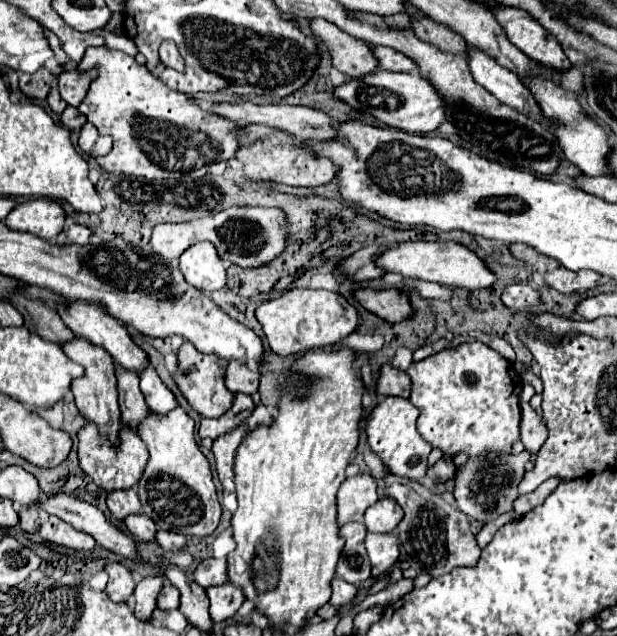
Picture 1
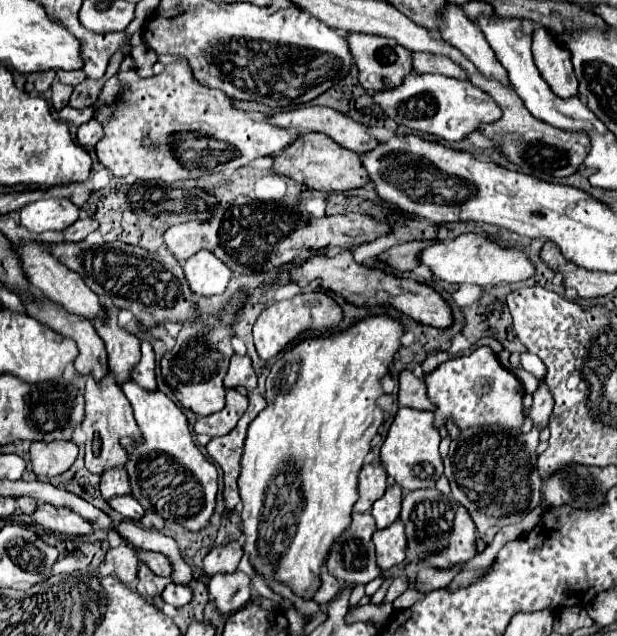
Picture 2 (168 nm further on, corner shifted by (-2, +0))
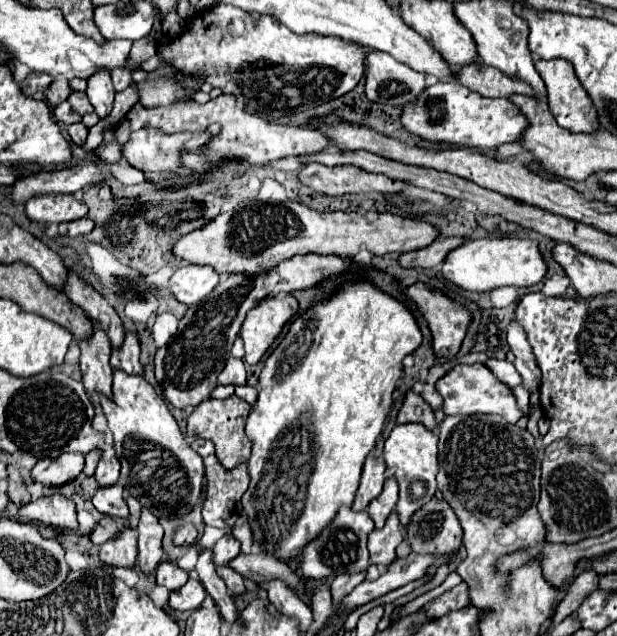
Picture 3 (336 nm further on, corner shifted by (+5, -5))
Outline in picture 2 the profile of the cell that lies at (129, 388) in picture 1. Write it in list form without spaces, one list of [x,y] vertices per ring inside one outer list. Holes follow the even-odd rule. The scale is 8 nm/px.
[[[108,309],[108,313],[112,313],[112,321],[108,321],[108,325],[94,325],[94,327],[102,337],[102,341],[106,343],[108,367],[116,383],[122,387],[124,383],[132,381],[132,369],[140,361],[140,339],[116,325],[118,309]]]

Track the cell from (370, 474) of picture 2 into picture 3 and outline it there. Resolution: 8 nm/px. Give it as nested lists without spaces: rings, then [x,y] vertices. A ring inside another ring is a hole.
[[[367,456],[361,474],[361,484],[353,502],[353,510],[365,510],[369,502],[381,494],[383,482],[385,482],[385,462],[375,456]]]

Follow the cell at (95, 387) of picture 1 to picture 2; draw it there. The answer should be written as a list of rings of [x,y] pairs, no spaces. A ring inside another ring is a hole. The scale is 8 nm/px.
[[[40,297],[40,299],[24,299],[24,305],[26,305],[26,313],[30,317],[34,317],[36,321],[40,321],[42,325],[46,325],[48,329],[56,331],[58,335],[62,337],[70,337],[76,341],[78,345],[78,351],[80,355],[76,357],[74,361],[74,367],[78,371],[78,375],[86,377],[86,375],[92,375],[94,381],[102,381],[108,373],[108,365],[106,365],[106,349],[104,349],[104,341],[100,339],[100,335],[96,333],[94,325],[90,321],[84,321],[80,317],[72,317],[70,313],[64,313],[64,309],[60,309],[58,305],[52,305],[52,301]]]

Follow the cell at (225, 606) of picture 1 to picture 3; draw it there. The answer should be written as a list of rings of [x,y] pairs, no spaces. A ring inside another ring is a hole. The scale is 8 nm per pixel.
[[[219,566],[217,572],[221,574],[221,578],[225,578],[225,584],[231,586],[231,592],[233,592],[233,594],[243,594],[243,592],[245,592],[243,576],[237,574],[233,568],[229,568],[229,566]]]

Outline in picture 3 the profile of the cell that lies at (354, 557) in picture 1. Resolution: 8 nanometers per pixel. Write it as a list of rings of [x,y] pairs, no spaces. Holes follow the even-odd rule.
[[[341,506],[335,514],[333,522],[321,530],[317,538],[313,538],[301,550],[301,574],[307,580],[331,580],[337,574],[353,574],[361,572],[369,566],[369,550],[367,550],[367,536],[373,530],[371,516],[361,510],[355,512],[349,506]]]

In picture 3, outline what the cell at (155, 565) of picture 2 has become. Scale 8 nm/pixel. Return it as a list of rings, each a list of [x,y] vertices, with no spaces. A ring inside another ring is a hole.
[[[161,562],[157,566],[157,584],[165,586],[169,592],[177,590],[179,586],[185,586],[187,580],[189,580],[189,572],[181,570],[173,562]]]

